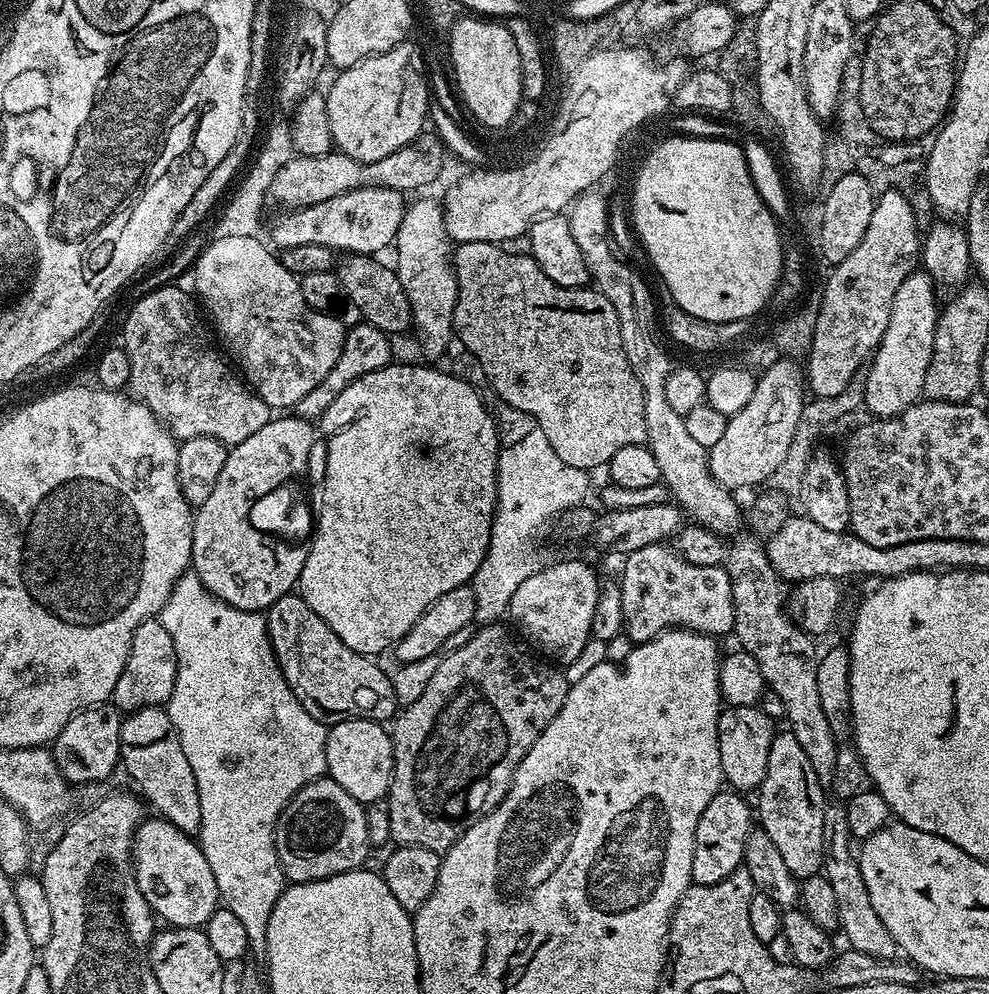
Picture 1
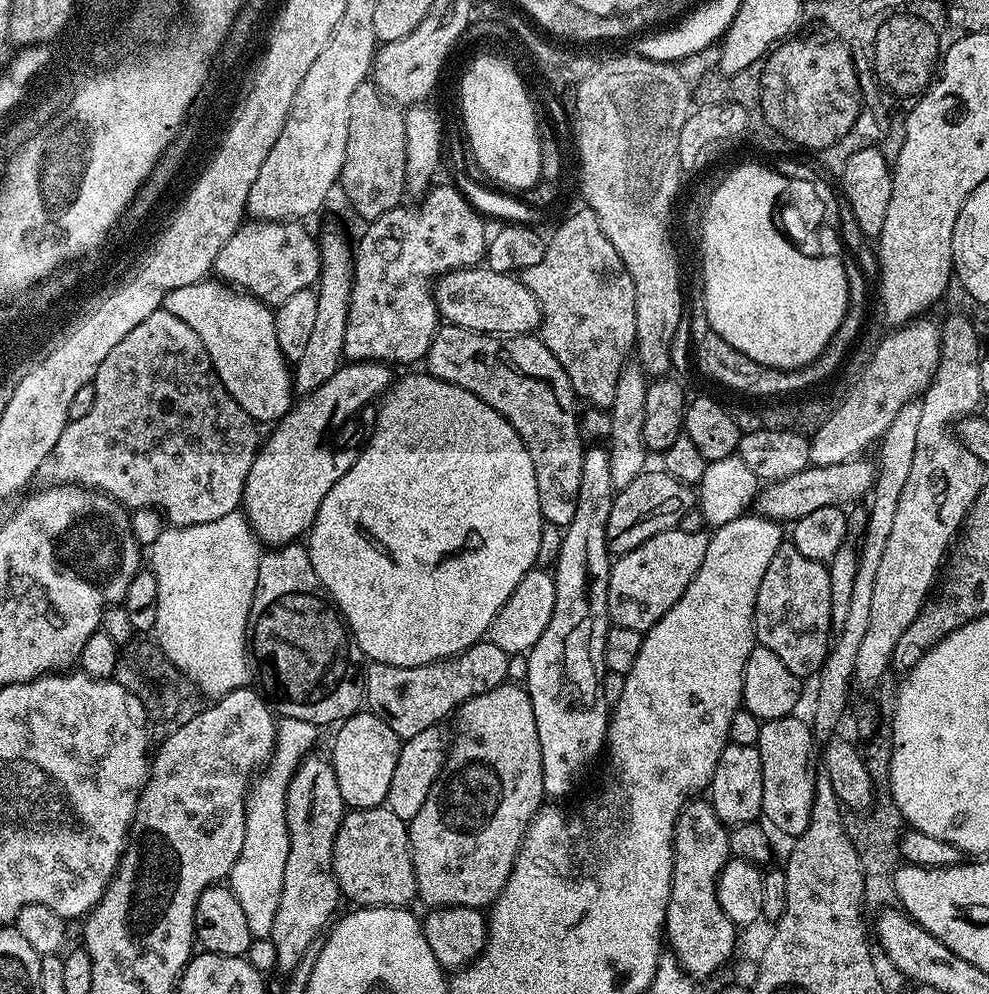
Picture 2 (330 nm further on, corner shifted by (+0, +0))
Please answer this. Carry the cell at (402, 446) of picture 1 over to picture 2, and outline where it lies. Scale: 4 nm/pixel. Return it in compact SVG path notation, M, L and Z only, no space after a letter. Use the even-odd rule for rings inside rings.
M421 374L404 376L401 380L399 377L384 393L379 404L380 413L376 416L376 425L372 428L368 445L359 449L354 466L350 466L350 470L346 470L346 474L342 474L342 478L330 486L326 498L322 498L322 506L318 506L318 514L306 533L306 547L314 566L314 574L318 574L328 599L344 617L355 647L369 661L377 664L422 666L456 656L487 637L488 627L494 622L498 610L506 606L506 598L514 594L514 586L522 582L531 568L537 567L539 543L542 542L545 527L544 515L540 513L538 482L528 447L522 438L518 438L514 426L510 426L510 422L506 422L498 410L486 406L482 398L470 390L462 390L462 386L440 380L437 376Z

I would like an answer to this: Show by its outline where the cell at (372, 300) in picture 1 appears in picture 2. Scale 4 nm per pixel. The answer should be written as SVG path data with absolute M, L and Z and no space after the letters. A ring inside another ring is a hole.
M445 323L437 328L436 336L430 342L427 364L427 375L437 376L454 386L462 386L462 390L470 390L475 396L482 398L486 406L498 410L498 414L502 414L506 422L510 422L510 426L514 426L518 438L522 438L522 442L528 447L530 462L534 462L538 502L545 525L566 526L570 523L574 518L574 506L578 502L578 482L582 482L582 458L586 444L578 423L576 392L572 389L566 370L562 370L558 358L550 354L544 341L532 334L505 338Z

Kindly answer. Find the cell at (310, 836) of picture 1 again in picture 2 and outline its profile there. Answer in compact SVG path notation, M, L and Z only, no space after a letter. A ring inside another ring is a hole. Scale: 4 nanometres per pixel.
M386 806L345 811L342 826L338 826L338 834L334 838L332 869L340 887L341 897L345 901L353 900L353 905L361 908L402 908L411 905L411 900L417 899L407 823Z

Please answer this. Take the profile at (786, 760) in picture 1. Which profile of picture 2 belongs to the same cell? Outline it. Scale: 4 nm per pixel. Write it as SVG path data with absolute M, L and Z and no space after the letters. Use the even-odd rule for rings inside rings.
M793 714L761 723L756 747L762 758L762 806L763 819L768 819L787 838L801 836L810 826L815 796L815 774L818 756L812 753L814 741L807 719L799 720Z

